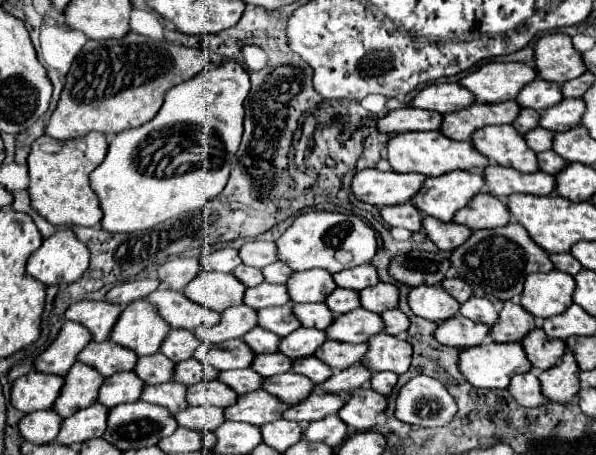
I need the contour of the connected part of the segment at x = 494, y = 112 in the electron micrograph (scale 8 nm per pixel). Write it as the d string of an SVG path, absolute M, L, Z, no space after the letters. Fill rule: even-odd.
M504 101L496 105L472 103L468 109L460 109L444 115L440 131L454 141L470 141L470 135L474 133L474 129L480 129L486 125L512 123L518 111L520 107L516 105L516 101Z

